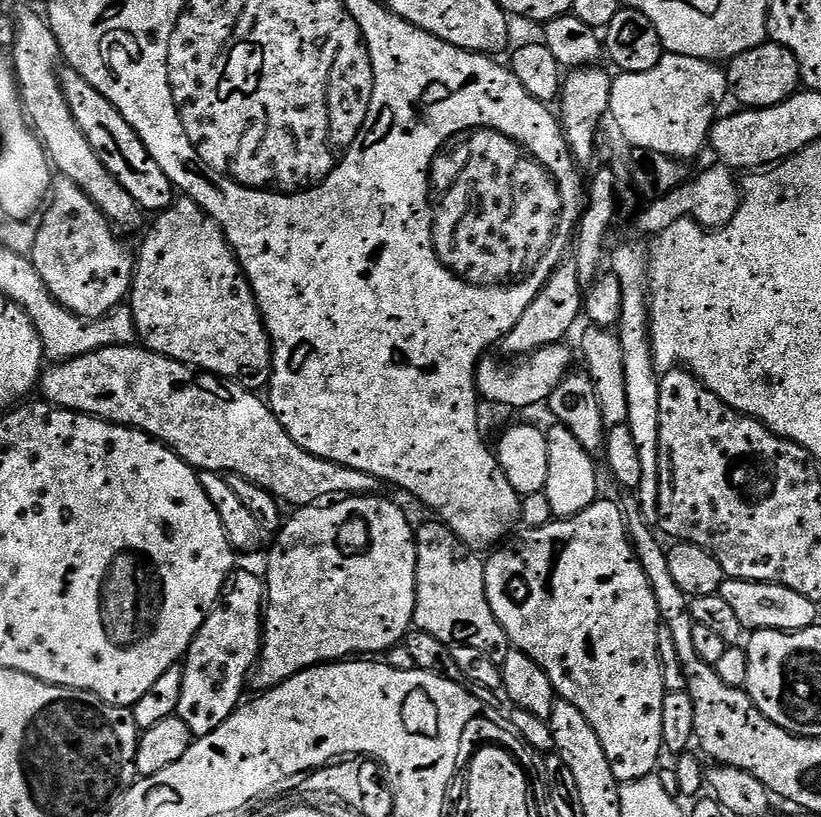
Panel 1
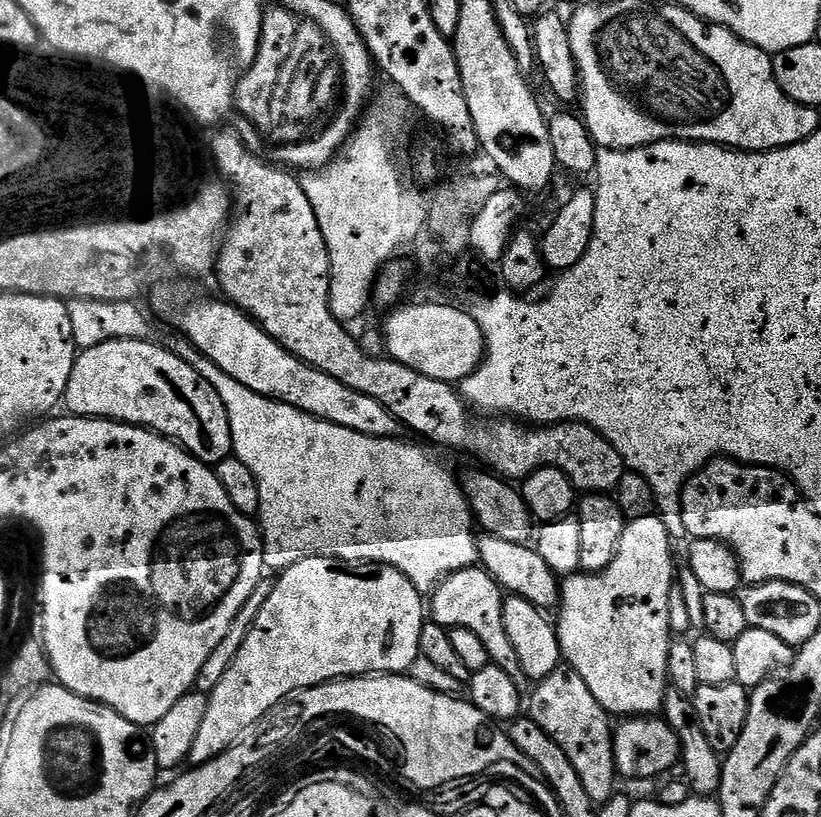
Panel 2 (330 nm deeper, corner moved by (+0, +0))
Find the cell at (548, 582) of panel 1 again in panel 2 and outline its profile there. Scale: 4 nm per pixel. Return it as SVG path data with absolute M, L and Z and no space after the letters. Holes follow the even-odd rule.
M637 515L637 520L629 519L624 525L624 533L620 539L620 545L616 551L616 557L610 562L610 566L606 566L601 572L589 572L587 574L573 574L571 576L563 577L560 586L560 603L558 605L558 613L560 617L555 617L554 623L556 626L556 637L560 643L560 655L566 661L567 667L572 668L578 674L582 674L582 682L586 682L586 686L590 686L590 694L594 694L594 698L598 698L598 702L607 710L613 717L620 716L619 718L652 718L657 715L663 709L664 699L668 693L670 687L670 681L668 678L668 646L670 641L670 629L668 627L668 615L670 614L670 590L674 586L674 568L672 572L672 540L668 527L664 525L664 521L660 519L659 515Z

